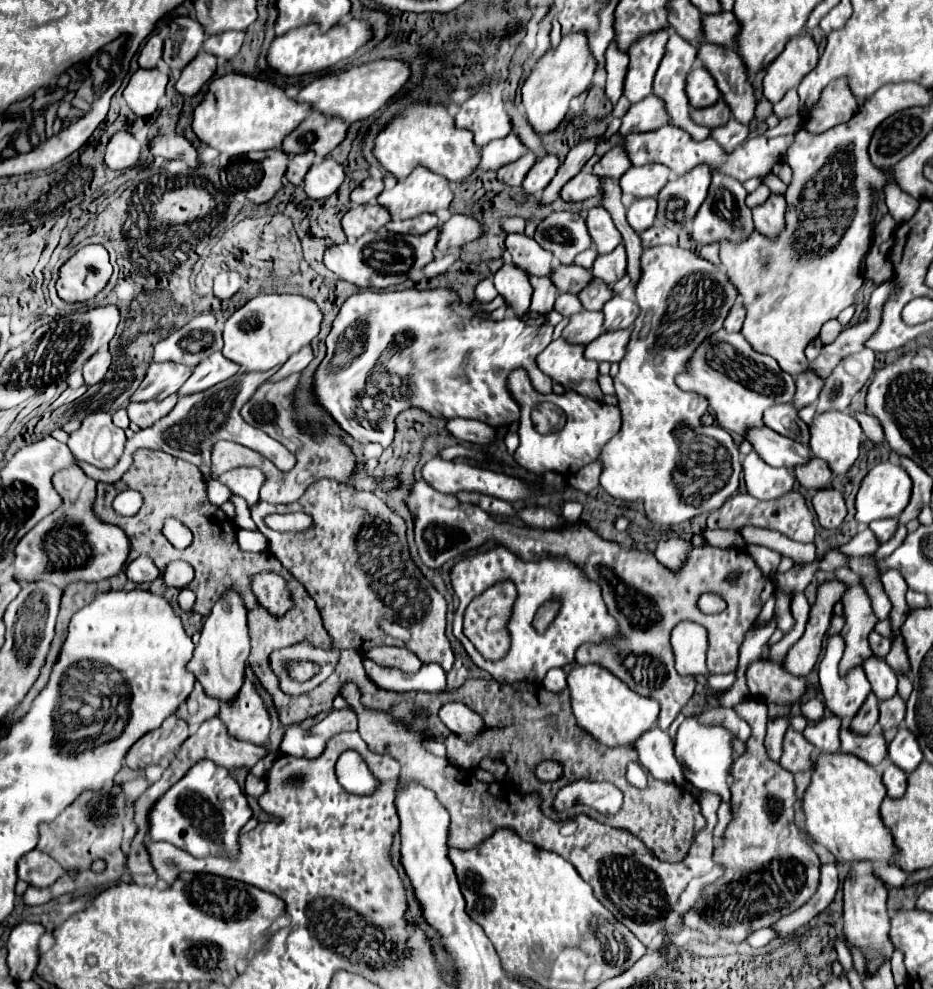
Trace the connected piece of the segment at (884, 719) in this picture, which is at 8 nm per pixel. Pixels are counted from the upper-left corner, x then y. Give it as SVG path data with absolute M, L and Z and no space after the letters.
M894 695L890 701L880 701L880 719L878 725L882 731L890 731L904 721L906 705L900 695Z

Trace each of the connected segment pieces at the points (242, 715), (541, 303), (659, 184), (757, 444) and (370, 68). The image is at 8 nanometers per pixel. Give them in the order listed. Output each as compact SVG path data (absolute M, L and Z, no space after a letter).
M248 679L234 703L220 705L218 717L228 727L228 733L238 741L264 745L270 737L270 715Z
M528 275L534 289L530 311L540 315L547 315L554 306L557 289L549 277Z
M642 165L628 169L620 179L620 187L632 197L658 197L668 181L670 169L666 165Z
M750 427L746 429L744 439L750 441L760 459L772 467L792 469L796 465L806 463L812 455L806 445L800 445L790 437L774 433L768 427Z
M380 59L372 63L364 63L360 67L352 67L348 71L340 71L336 75L316 77L308 83L296 97L300 103L310 103L314 109L326 115L340 115L346 121L362 121L386 107L398 93L404 91L406 83L412 77L412 65L402 59Z

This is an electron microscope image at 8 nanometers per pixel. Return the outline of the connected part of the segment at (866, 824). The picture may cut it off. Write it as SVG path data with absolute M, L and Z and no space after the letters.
M820 753L814 759L812 777L802 797L806 833L838 861L868 859L872 863L888 863L896 849L878 811L884 795L886 787L882 785L880 773L862 759L848 753Z

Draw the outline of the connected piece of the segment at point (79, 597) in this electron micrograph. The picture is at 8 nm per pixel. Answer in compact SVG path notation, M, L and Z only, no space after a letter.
M70 585L70 589L66 589L66 593L62 595L60 615L56 621L56 637L54 637L54 645L50 647L50 657L48 657L50 667L58 659L58 653L64 645L64 639L68 633L68 623L70 623L72 615L76 611L80 611L82 607L86 607L96 595L98 595L98 585Z

